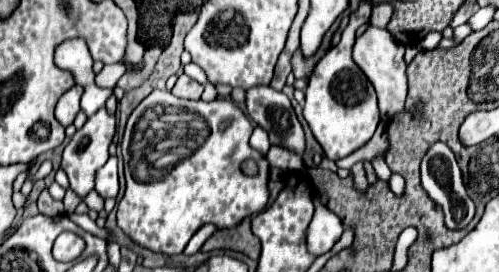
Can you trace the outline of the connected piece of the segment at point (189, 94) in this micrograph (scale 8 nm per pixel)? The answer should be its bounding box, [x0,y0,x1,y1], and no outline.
[171,74,203,100]

